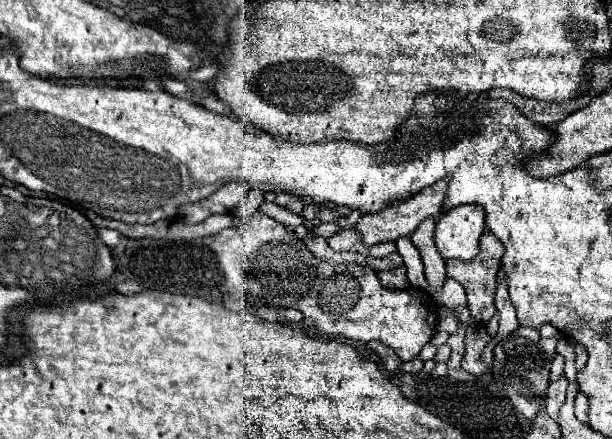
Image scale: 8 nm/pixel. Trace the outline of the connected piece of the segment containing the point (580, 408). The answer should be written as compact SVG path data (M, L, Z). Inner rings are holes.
M577 393L577 399L575 399L575 415L579 421L587 423L589 417L587 417L587 411L589 411L589 397L585 393Z

